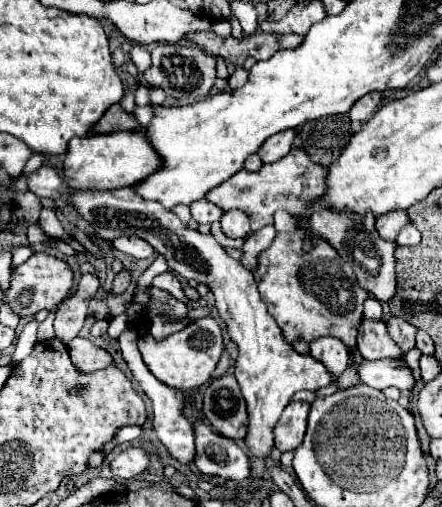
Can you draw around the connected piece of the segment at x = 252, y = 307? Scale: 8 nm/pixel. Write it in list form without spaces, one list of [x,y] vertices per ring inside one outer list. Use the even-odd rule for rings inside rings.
[[[42,166],[38,172],[34,172],[28,178],[28,190],[34,192],[40,198],[58,198],[58,196],[66,196],[68,194],[68,202],[72,202],[76,206],[76,210],[94,226],[96,234],[100,234],[104,240],[114,240],[120,236],[138,236],[142,240],[146,240],[148,244],[152,244],[152,248],[160,254],[166,256],[170,270],[174,270],[176,274],[184,276],[184,278],[194,278],[202,284],[208,284],[208,288],[212,290],[212,294],[216,296],[216,306],[220,310],[222,320],[228,326],[228,334],[230,338],[238,344],[238,358],[236,358],[236,380],[242,388],[242,396],[248,404],[248,434],[246,434],[246,442],[250,446],[250,456],[252,456],[252,474],[250,478],[254,480],[254,484],[264,478],[266,466],[264,466],[264,458],[270,454],[272,444],[274,444],[274,436],[272,430],[284,410],[284,406],[290,402],[292,394],[298,390],[318,390],[324,388],[332,382],[332,374],[328,372],[328,368],[324,368],[324,364],[320,364],[318,360],[312,360],[310,354],[298,354],[286,340],[284,334],[280,332],[276,320],[266,312],[266,306],[258,294],[256,288],[256,280],[252,276],[252,272],[248,268],[244,268],[238,260],[230,258],[226,254],[226,250],[208,234],[200,234],[198,230],[192,230],[190,226],[182,224],[172,212],[164,210],[160,204],[156,202],[144,202],[140,196],[134,194],[132,188],[118,188],[118,190],[84,190],[84,192],[72,192],[68,190],[60,176],[56,174],[56,170],[52,166]]]

